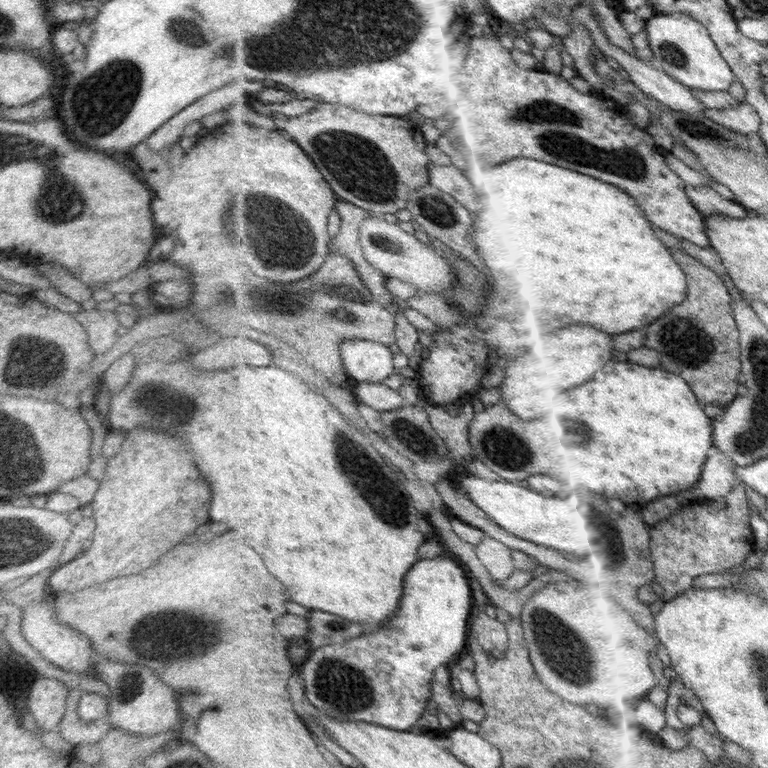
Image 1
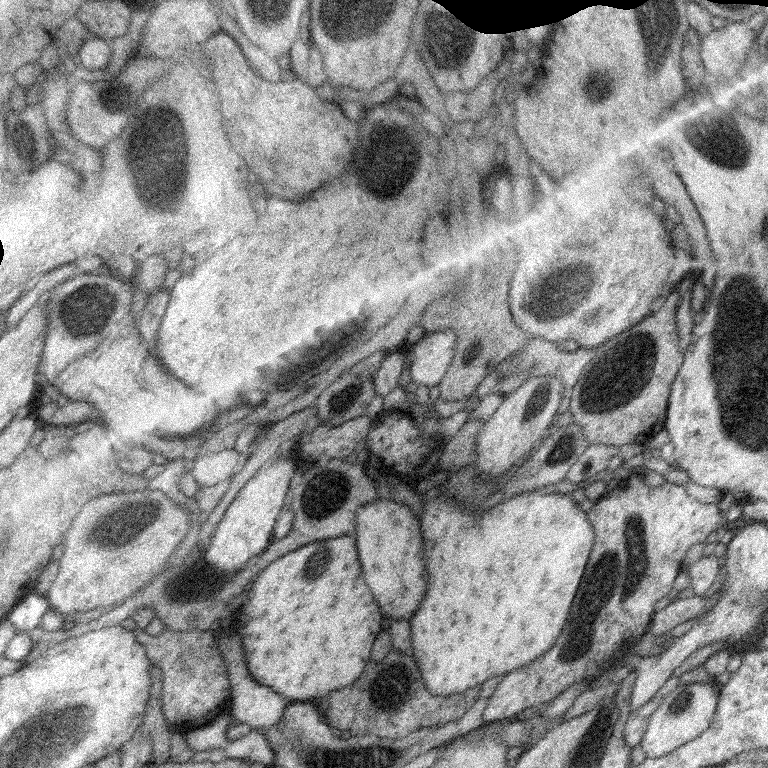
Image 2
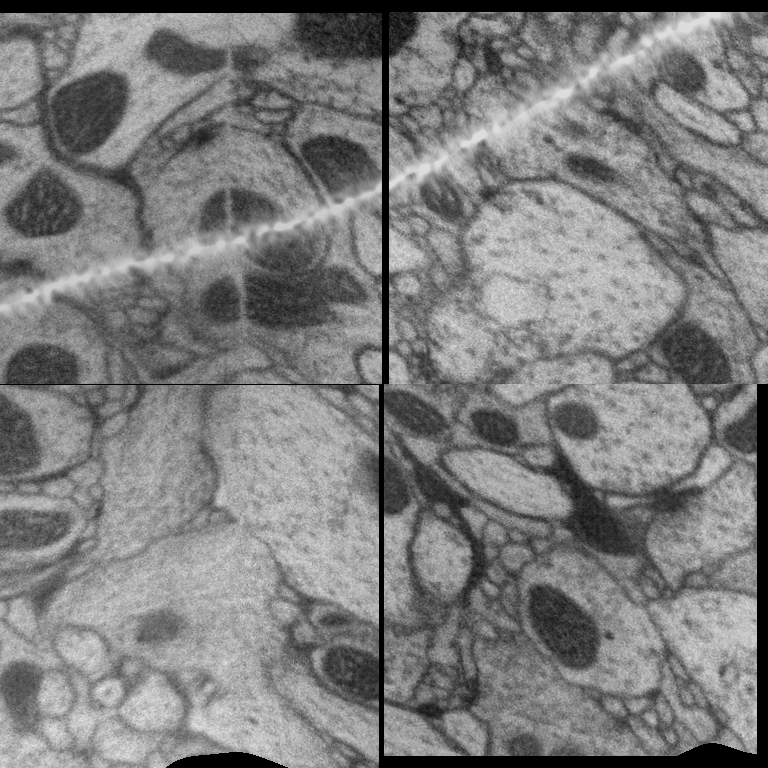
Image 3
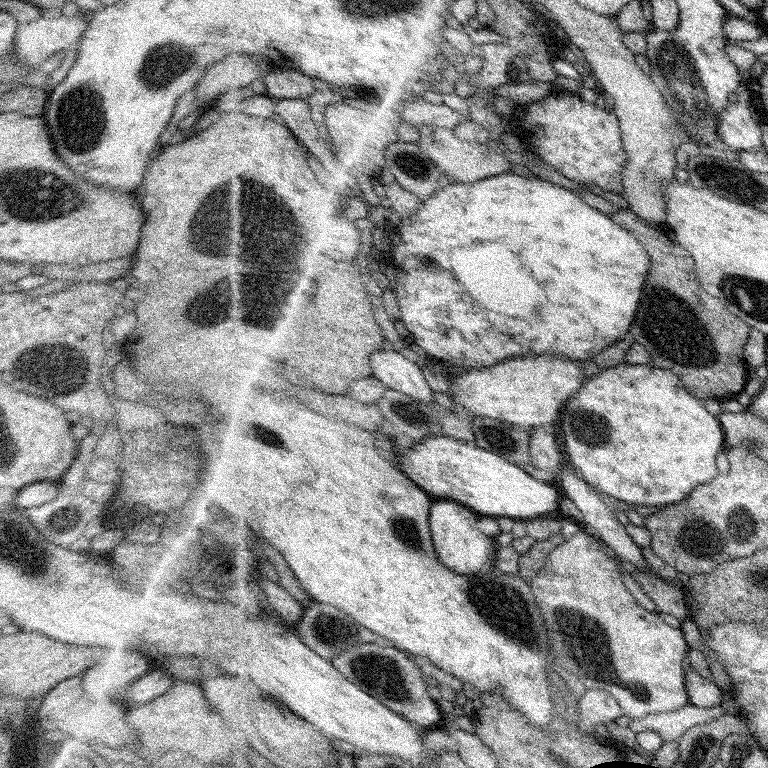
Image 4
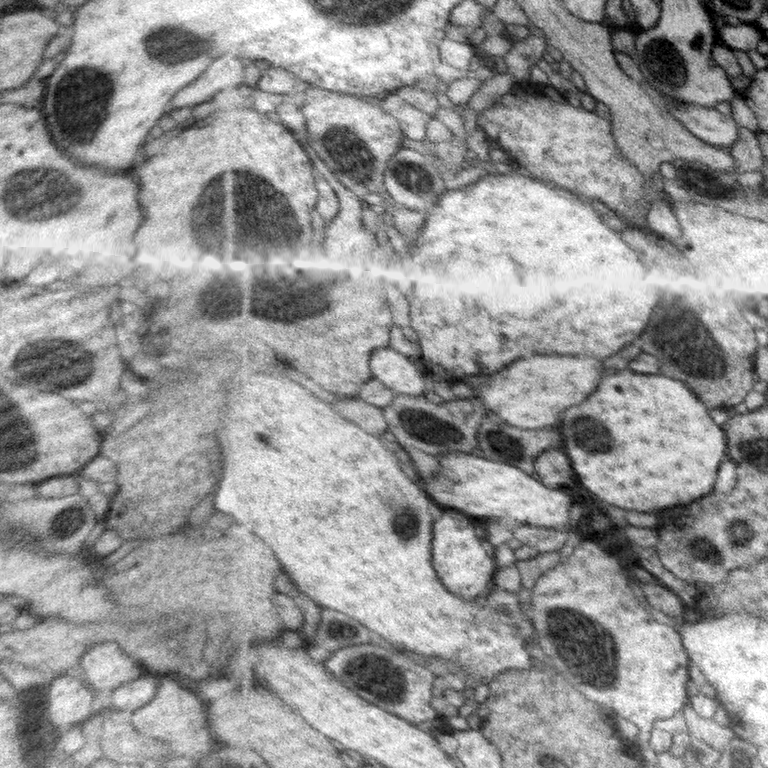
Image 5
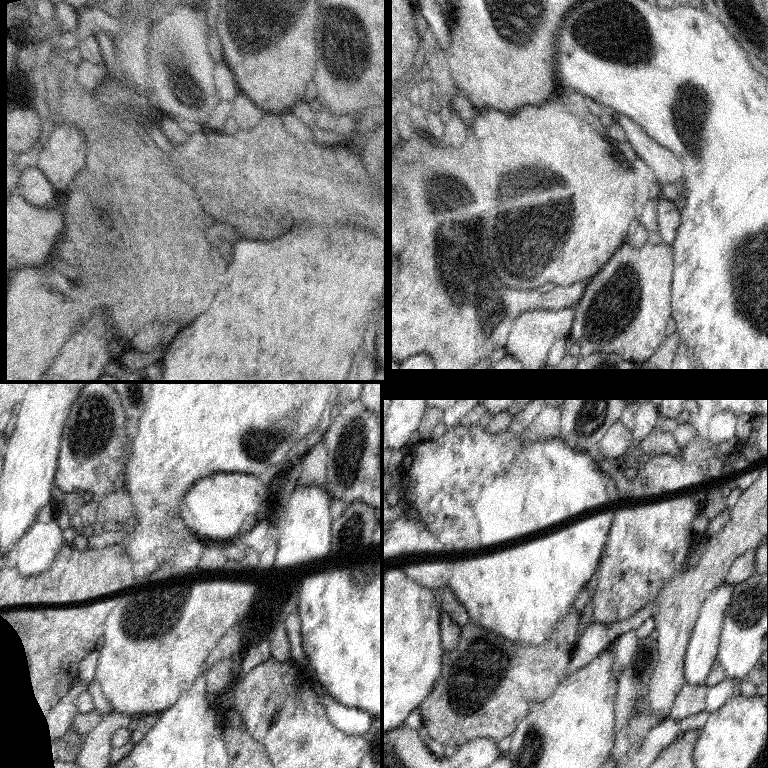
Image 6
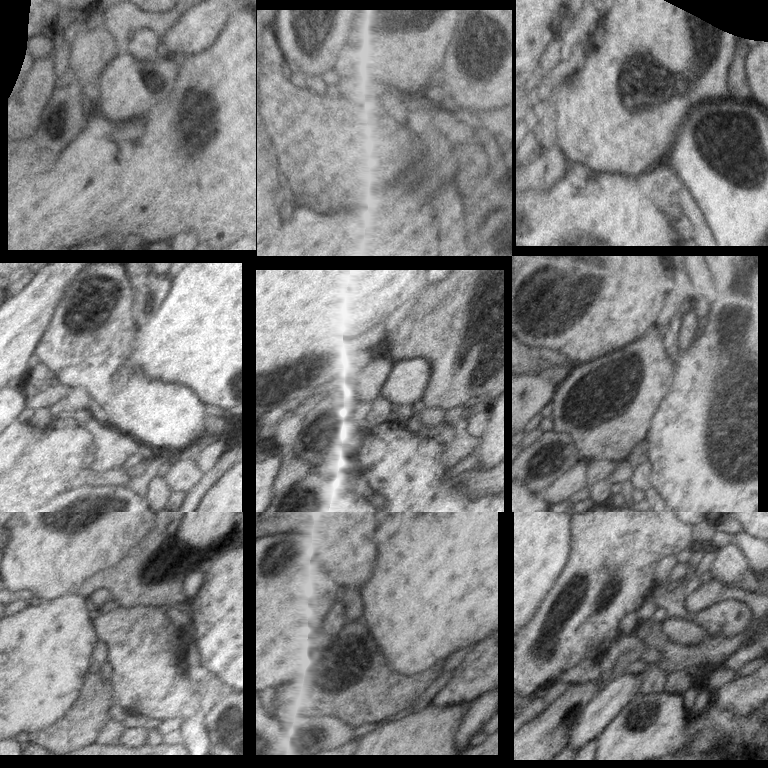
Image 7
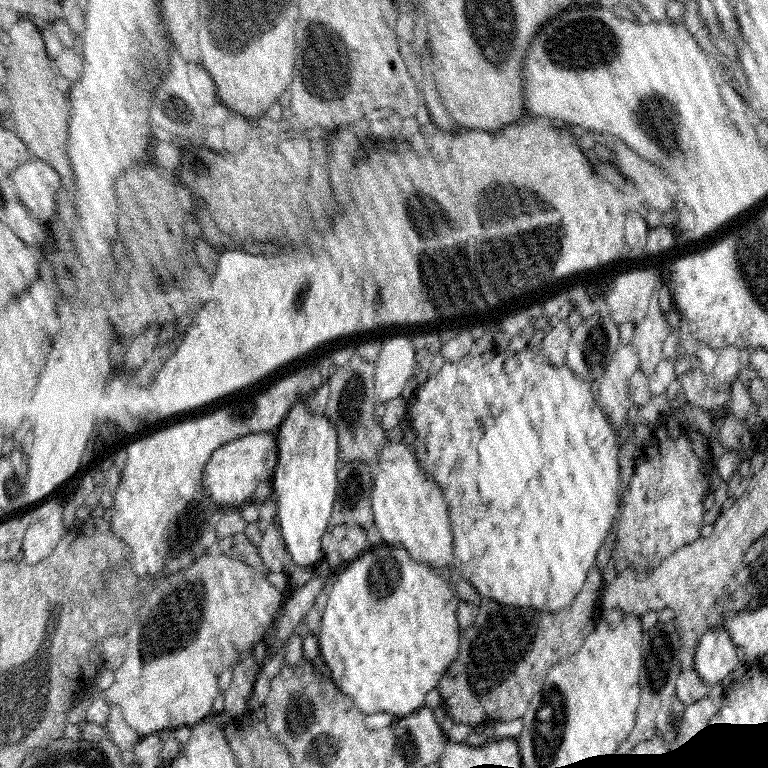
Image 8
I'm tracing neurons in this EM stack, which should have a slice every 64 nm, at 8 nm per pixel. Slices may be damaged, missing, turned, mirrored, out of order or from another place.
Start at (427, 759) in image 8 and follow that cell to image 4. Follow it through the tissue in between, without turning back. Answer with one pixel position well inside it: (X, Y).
(747, 431)

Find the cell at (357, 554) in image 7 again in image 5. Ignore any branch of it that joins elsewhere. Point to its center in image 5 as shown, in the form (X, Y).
(535, 393)

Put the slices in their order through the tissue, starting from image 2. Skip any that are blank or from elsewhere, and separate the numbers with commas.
2, 1, 7, 3, 6, 5, 8, 4

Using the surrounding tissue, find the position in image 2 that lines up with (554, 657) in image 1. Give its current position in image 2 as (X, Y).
(111, 519)

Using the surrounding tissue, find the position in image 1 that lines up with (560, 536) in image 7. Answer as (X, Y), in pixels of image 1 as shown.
(512, 172)

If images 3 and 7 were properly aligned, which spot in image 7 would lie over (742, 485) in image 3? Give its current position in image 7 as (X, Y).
(182, 710)

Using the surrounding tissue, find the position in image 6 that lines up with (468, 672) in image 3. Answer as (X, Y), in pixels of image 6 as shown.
(101, 537)

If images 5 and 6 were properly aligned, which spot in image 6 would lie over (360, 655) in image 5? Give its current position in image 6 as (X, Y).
(110, 415)

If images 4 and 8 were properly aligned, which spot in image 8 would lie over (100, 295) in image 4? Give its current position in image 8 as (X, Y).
(409, 100)

